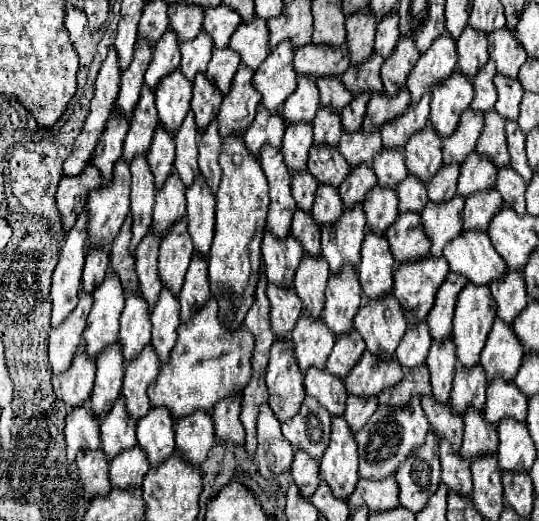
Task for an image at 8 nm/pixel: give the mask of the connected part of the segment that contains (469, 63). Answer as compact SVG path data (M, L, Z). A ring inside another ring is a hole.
M466 25L456 45L458 45L458 67L464 75L472 79L476 71L488 63L488 41L484 33L472 33L472 27Z

